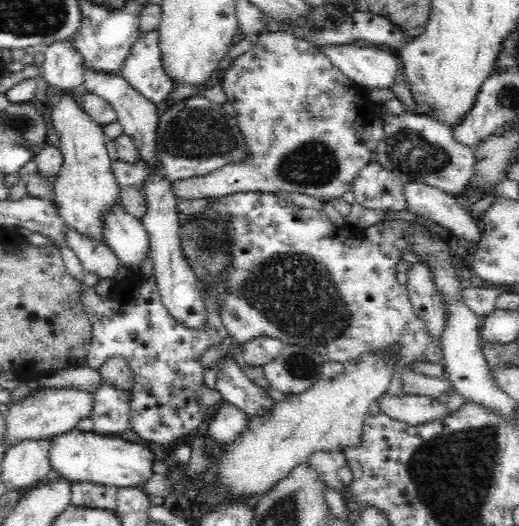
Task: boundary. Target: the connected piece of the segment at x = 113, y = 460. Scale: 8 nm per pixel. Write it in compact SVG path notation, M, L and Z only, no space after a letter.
M76 427L69 432L53 436L47 448L47 460L53 478L69 483L89 482L101 486L116 486L118 489L141 487L154 473L152 467L156 457L149 446L126 441L119 436L101 435L97 432L84 432Z

